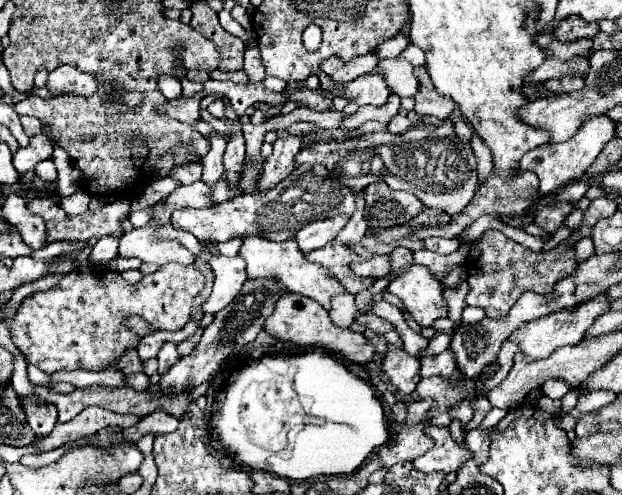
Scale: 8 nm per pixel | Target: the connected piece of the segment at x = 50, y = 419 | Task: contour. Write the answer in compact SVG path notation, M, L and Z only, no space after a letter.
M22 399L20 403L22 403L22 407L24 407L28 425L32 427L34 435L36 435L38 439L50 435L52 429L54 429L54 425L56 425L56 419L58 419L56 407L50 405L50 403L36 405L32 399Z

